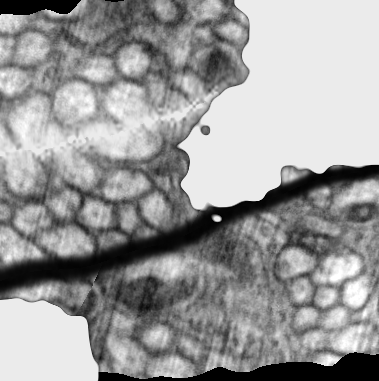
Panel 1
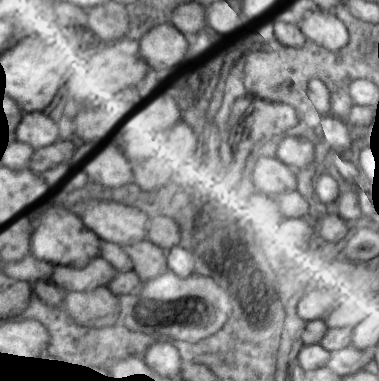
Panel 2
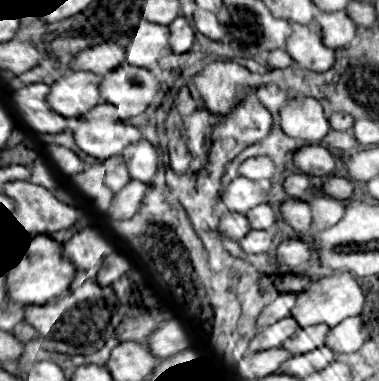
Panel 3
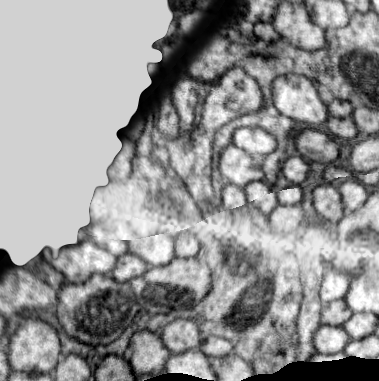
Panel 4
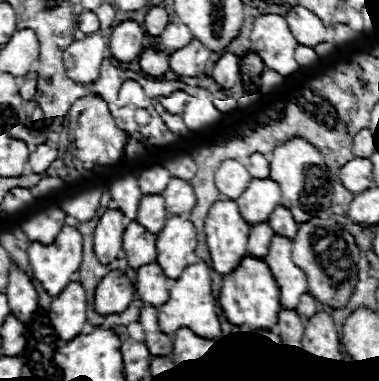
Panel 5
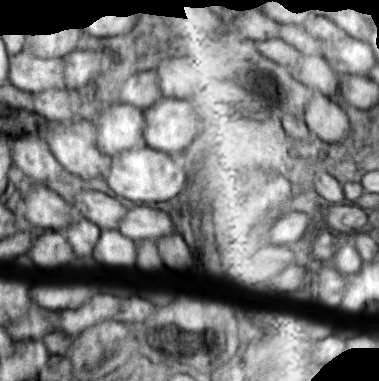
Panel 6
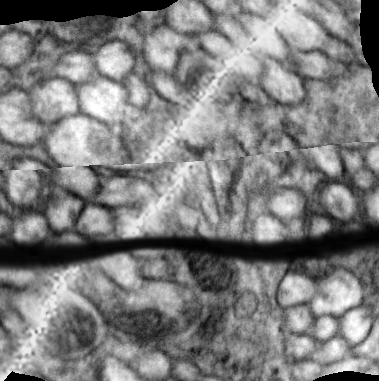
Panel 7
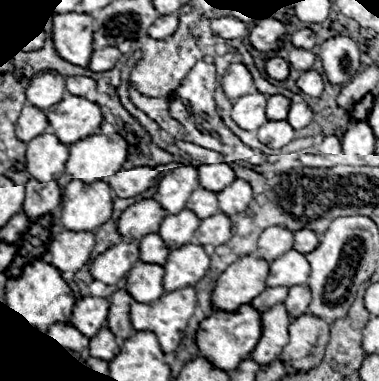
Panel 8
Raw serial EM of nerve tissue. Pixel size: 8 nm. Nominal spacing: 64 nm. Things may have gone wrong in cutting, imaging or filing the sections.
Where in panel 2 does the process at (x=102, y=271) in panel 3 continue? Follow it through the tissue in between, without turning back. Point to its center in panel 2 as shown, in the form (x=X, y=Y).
(x=130, y=283)

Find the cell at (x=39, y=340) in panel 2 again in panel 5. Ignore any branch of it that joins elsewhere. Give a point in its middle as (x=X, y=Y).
(x=368, y=339)

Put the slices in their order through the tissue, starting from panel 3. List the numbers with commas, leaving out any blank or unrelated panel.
3, 4, 5, 7, 1, 6, 8, 2

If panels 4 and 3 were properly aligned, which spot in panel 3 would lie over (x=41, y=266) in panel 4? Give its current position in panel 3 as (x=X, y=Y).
(x=23, y=328)

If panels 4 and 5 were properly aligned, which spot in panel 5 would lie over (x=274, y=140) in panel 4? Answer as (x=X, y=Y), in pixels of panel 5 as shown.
(x=127, y=89)

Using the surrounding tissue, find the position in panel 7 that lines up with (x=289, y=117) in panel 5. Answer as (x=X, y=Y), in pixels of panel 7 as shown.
(x=199, y=293)

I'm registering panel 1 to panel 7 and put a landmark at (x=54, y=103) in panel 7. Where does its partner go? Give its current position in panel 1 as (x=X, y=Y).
(x=71, y=104)

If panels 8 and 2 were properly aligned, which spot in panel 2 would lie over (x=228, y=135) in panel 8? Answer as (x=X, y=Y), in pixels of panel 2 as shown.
(x=237, y=165)

